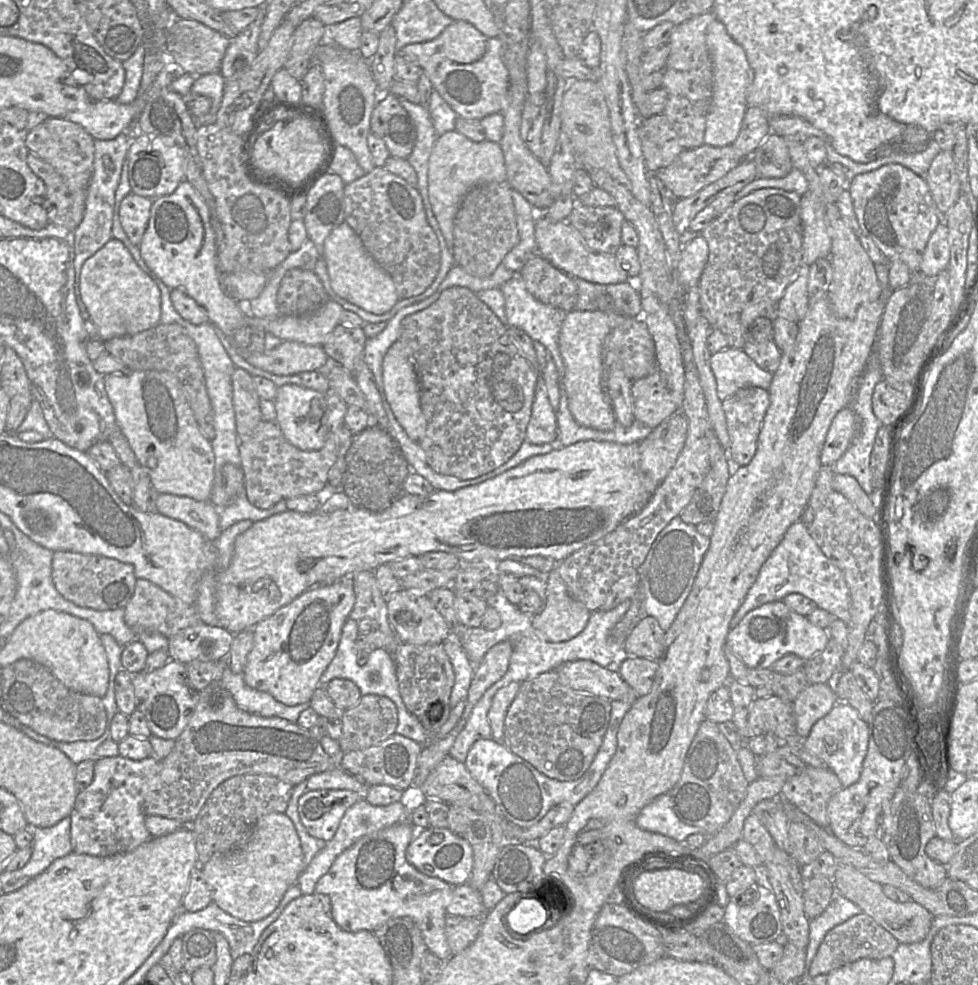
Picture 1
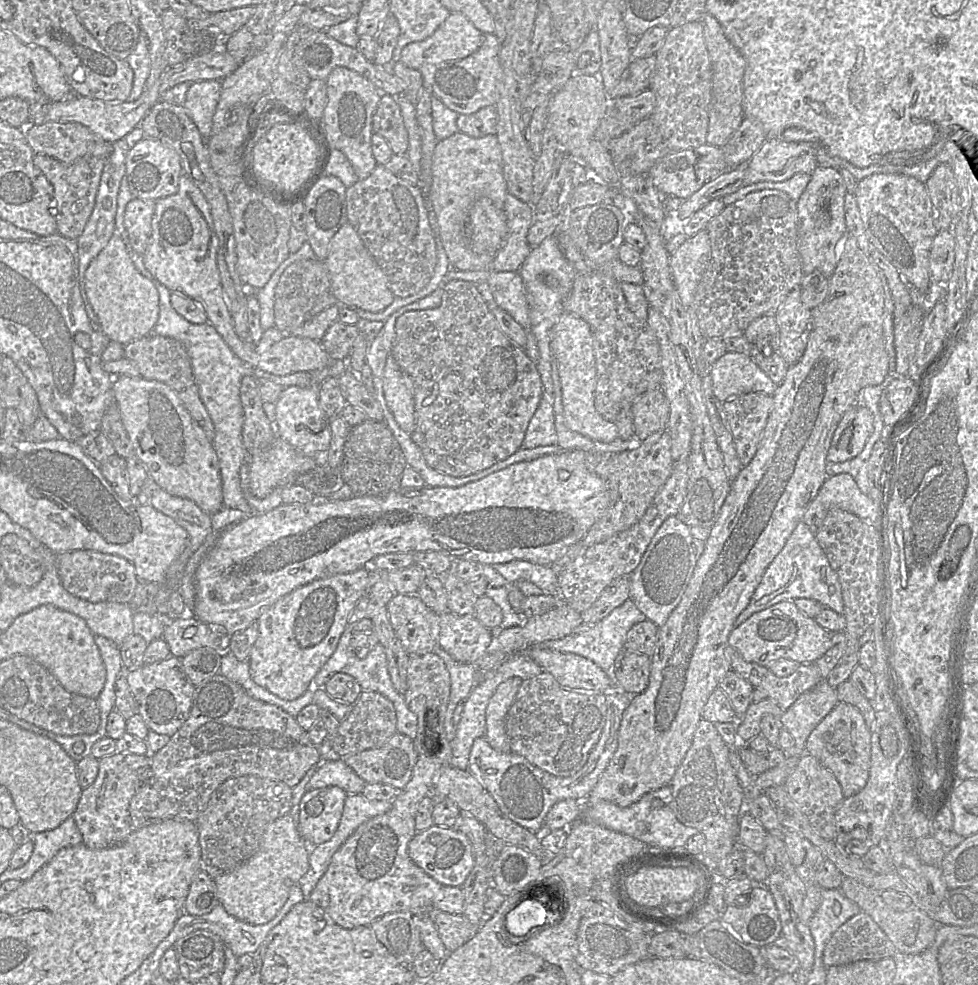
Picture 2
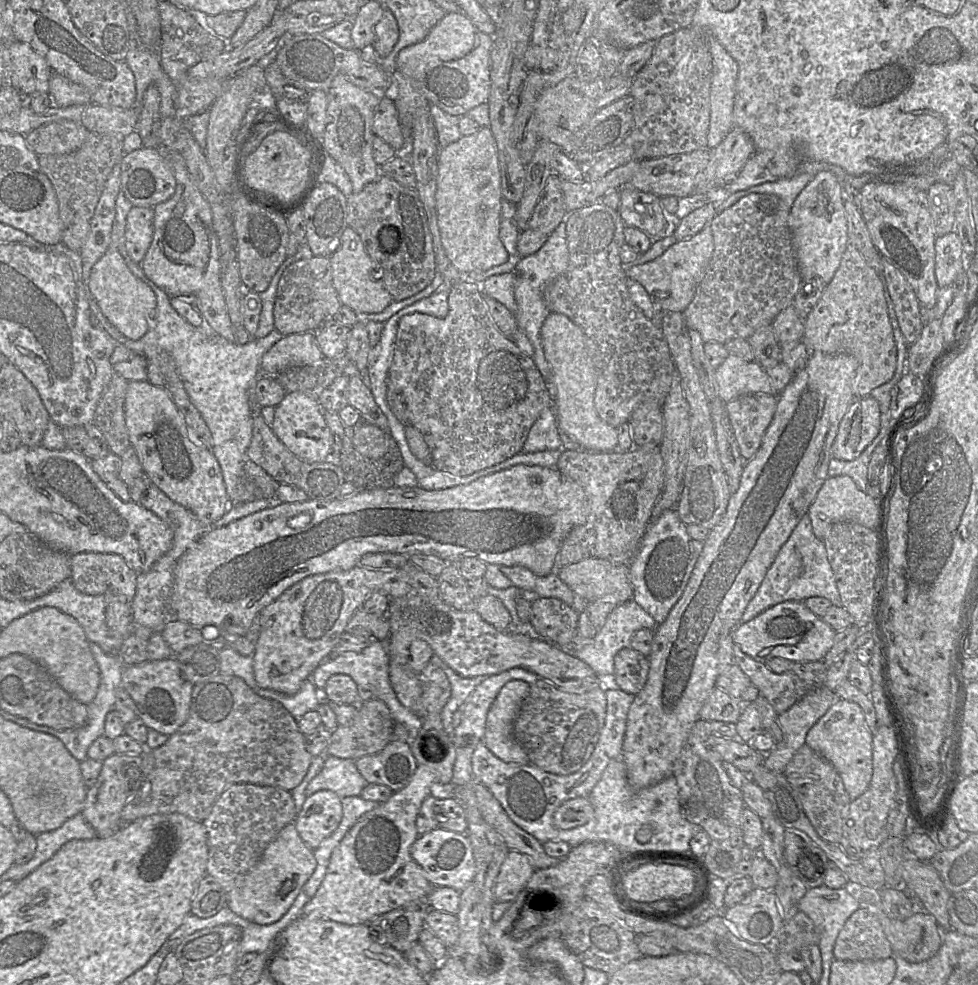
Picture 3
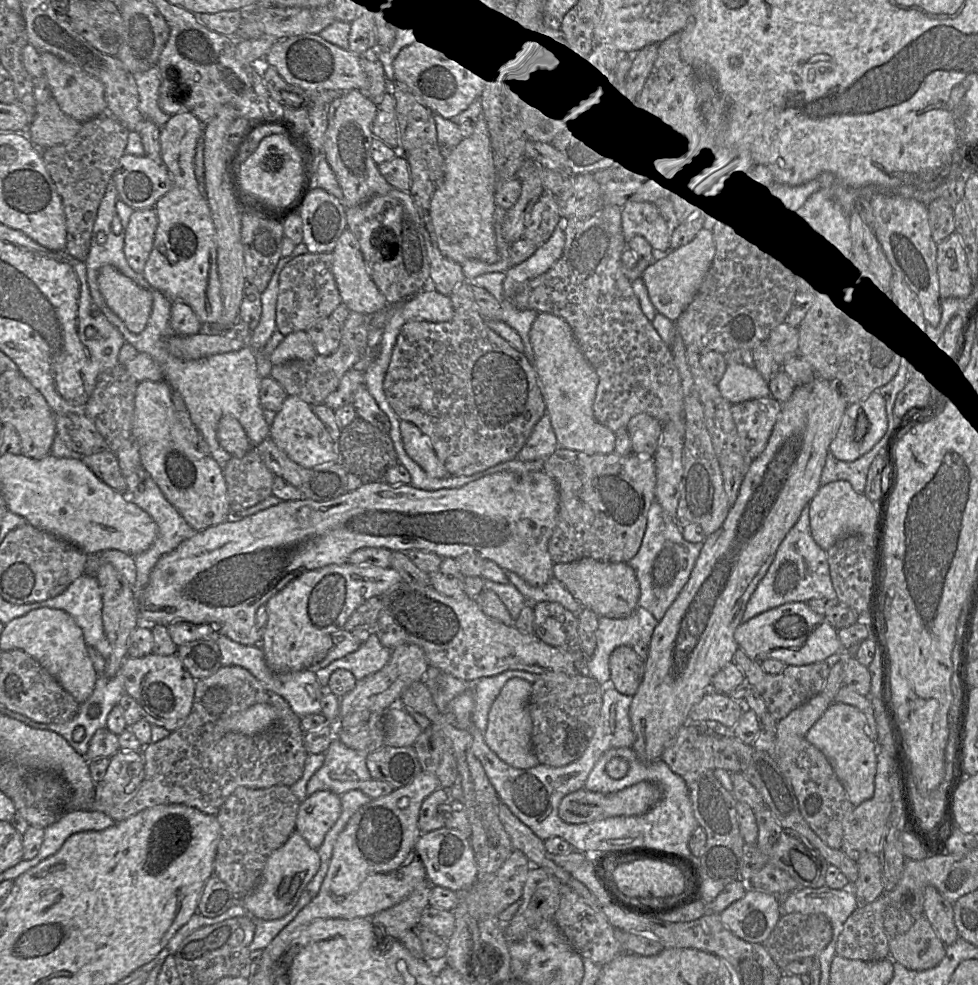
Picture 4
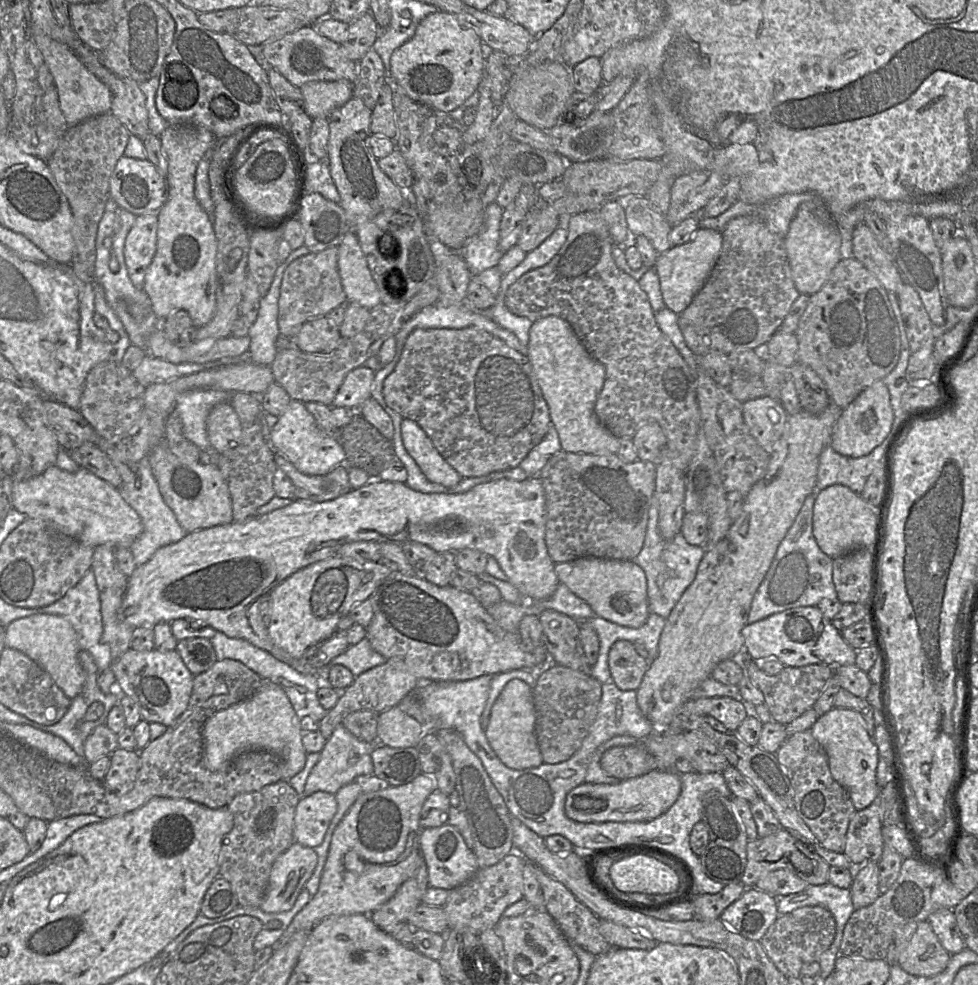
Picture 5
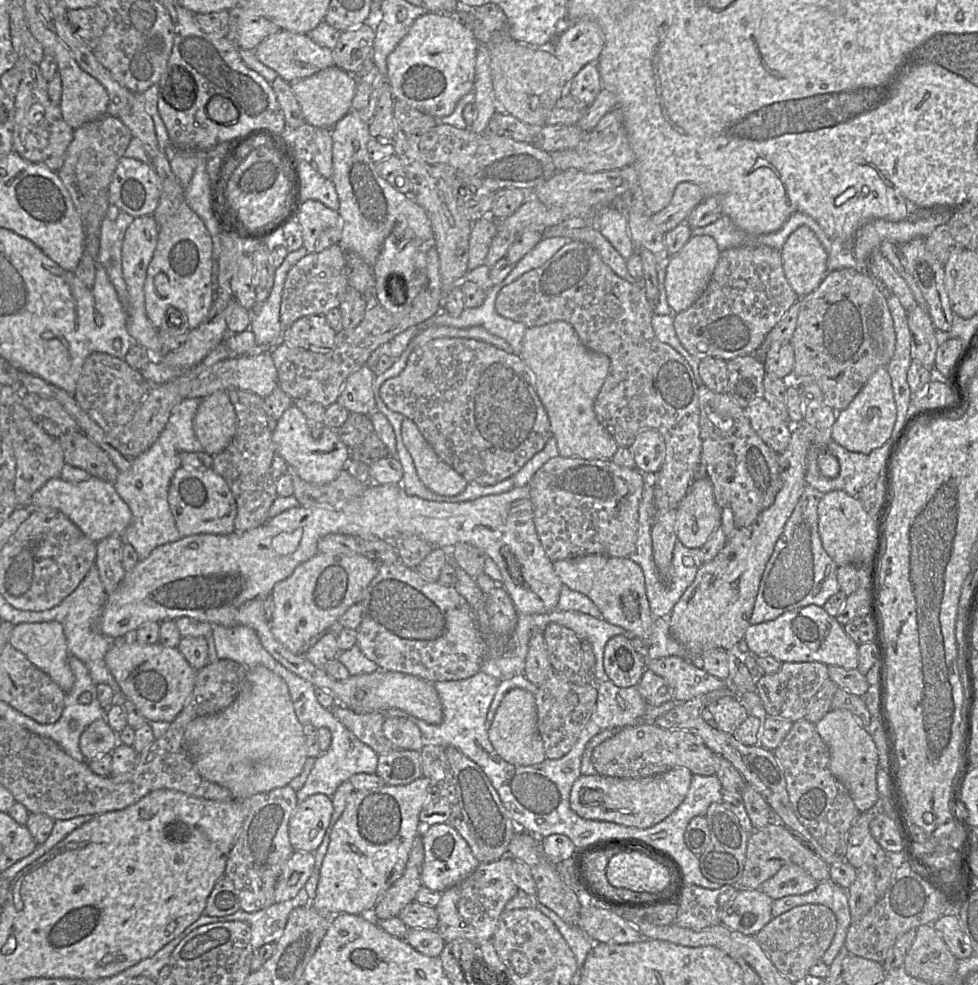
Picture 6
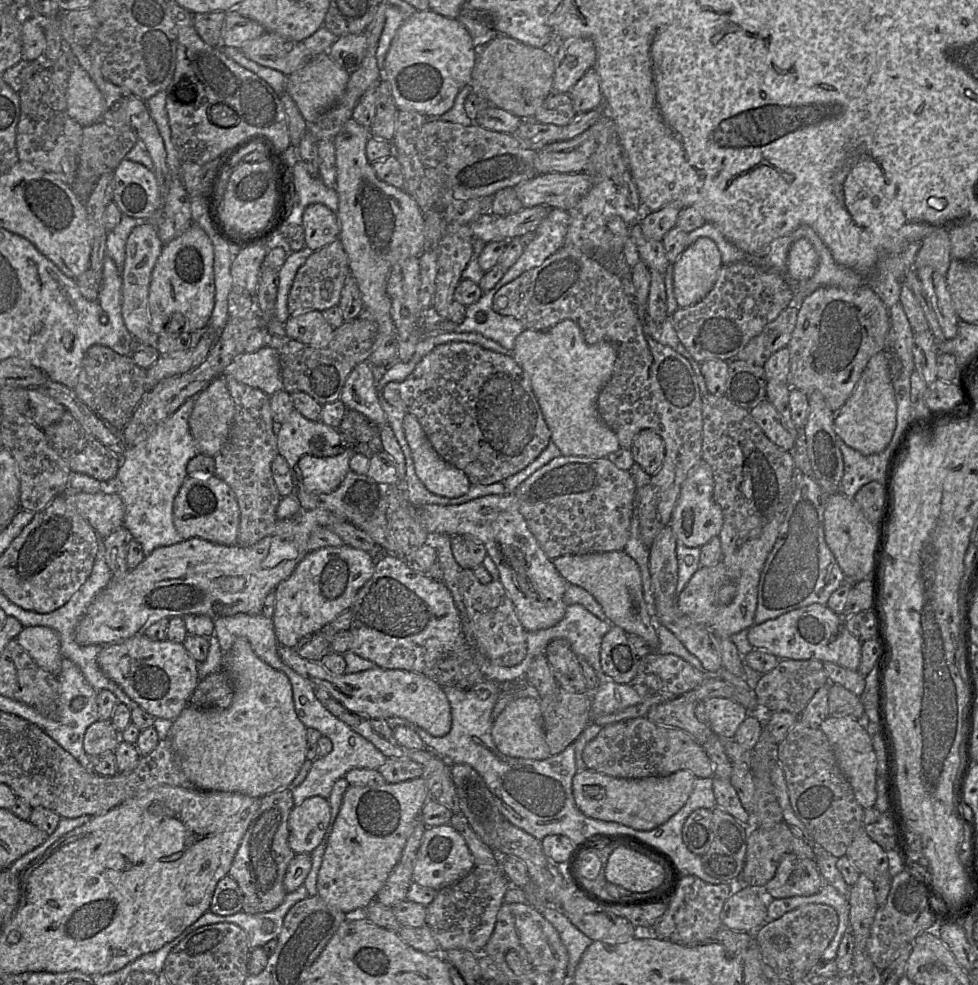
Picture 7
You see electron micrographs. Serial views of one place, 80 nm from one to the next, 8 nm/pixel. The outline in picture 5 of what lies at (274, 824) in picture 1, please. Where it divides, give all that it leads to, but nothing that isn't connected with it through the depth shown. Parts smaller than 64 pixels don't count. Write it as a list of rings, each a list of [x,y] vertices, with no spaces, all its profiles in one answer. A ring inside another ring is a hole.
[[[292,843],[273,863],[261,910],[281,913],[290,910],[318,862],[313,848]]]

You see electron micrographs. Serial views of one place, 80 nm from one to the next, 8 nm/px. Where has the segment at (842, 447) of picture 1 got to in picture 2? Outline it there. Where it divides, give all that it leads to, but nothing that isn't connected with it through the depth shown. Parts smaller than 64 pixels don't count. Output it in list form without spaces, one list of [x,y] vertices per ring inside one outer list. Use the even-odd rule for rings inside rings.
[[[856,405],[843,415],[827,452],[828,463],[844,462],[861,453],[873,433],[873,415],[863,405]]]

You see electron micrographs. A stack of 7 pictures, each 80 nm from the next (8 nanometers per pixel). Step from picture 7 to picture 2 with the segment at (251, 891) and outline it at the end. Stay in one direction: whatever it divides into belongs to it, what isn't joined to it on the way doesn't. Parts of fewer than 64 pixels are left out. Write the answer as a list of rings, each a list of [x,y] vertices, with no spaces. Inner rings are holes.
[[[253,775],[223,782],[195,821],[201,848],[201,869],[215,879],[249,860],[258,850],[268,826],[289,814],[292,790],[282,781]]]

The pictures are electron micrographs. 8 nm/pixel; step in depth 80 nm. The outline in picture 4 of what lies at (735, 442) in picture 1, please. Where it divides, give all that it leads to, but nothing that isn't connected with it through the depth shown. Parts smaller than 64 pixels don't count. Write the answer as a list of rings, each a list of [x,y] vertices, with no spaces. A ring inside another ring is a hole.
[[[771,396],[731,405],[739,438],[752,459],[765,449],[781,409],[782,403]]]

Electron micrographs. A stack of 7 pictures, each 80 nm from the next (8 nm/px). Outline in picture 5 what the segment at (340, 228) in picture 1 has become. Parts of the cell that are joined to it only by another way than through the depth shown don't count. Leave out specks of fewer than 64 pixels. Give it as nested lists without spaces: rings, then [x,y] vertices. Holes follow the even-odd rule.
[[[347,231],[338,245],[338,272],[348,301],[367,309],[381,303],[380,293],[353,231]]]

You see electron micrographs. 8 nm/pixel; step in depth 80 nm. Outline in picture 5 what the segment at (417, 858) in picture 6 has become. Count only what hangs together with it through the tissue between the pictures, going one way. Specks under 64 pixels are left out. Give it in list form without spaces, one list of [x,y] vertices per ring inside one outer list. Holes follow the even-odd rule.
[[[422,857],[421,865],[414,875],[398,888],[390,900],[372,913],[371,920],[389,934],[397,924],[407,922],[409,915],[422,903],[428,888],[428,871]]]

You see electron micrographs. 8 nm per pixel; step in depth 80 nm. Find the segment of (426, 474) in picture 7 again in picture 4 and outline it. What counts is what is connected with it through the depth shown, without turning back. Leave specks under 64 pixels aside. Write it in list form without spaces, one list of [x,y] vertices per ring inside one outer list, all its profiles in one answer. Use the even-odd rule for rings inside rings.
[[[400,421],[400,432],[405,451],[430,477],[446,478],[450,474],[437,458],[430,438],[413,423]]]

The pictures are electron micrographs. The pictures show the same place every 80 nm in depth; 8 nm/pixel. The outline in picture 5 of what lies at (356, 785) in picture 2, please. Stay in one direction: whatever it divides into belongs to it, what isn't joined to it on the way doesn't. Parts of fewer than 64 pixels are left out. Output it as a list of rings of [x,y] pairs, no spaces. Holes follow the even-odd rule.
[[[342,724],[337,726],[320,752],[320,759],[311,770],[301,797],[318,791],[335,795],[340,788],[354,782],[358,776],[374,775],[371,754],[375,746],[376,744],[369,744],[356,738]]]

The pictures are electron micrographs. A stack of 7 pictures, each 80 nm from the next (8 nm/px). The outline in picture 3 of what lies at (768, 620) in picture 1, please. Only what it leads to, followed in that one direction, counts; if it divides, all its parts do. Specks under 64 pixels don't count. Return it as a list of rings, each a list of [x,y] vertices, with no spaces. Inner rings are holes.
[[[787,600],[769,607],[748,622],[739,624],[732,633],[732,640],[742,652],[764,664],[772,658],[811,662],[824,659],[833,646],[835,633],[836,631],[811,612],[804,602]]]

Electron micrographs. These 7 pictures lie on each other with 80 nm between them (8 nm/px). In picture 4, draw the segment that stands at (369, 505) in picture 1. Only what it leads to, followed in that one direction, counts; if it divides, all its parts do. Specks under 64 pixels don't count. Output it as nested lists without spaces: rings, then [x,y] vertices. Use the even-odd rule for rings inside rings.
[[[358,417],[341,429],[338,452],[339,463],[343,466],[347,475],[357,476],[363,484],[383,481],[386,472],[399,464],[390,435]]]

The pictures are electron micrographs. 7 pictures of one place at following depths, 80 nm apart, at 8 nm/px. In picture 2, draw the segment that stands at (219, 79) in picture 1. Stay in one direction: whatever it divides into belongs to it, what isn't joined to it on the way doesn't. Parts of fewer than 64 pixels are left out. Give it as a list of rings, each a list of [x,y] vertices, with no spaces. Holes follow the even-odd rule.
[[[203,80],[191,84],[184,107],[206,141],[212,135],[213,116],[220,100],[222,81]]]

